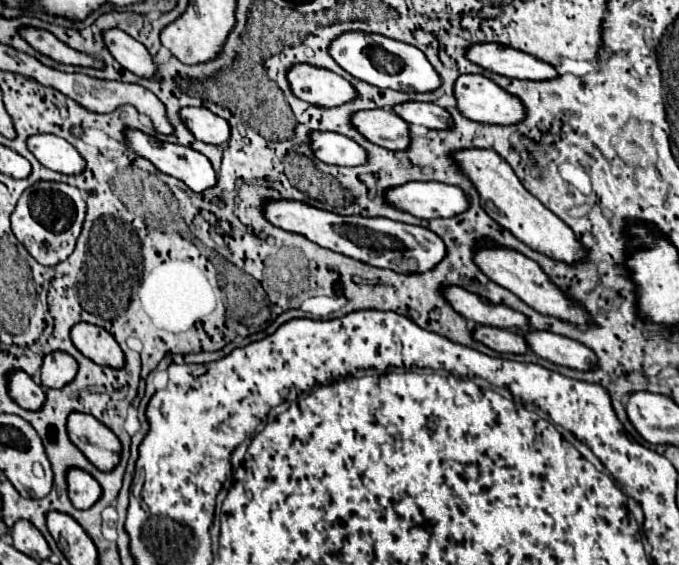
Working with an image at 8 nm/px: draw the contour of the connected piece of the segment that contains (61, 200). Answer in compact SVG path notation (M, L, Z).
M37 181L21 193L15 211L11 213L11 229L37 263L55 267L73 253L85 221L85 211L87 205L77 187L61 181Z

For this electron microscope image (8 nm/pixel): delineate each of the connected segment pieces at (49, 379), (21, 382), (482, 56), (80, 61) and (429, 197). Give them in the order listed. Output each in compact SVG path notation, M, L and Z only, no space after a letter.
M49 353L41 365L43 387L63 387L77 373L77 361L67 353Z
M11 369L7 373L7 389L13 401L29 411L41 409L45 401L45 391L41 385L37 385L25 371L21 369Z
M475 43L465 49L465 57L491 71L499 73L503 77L515 77L515 79L553 79L557 77L557 71L553 65L543 63L523 51L499 45L499 43Z
M21 27L19 29L21 37L39 53L59 61L59 63L69 63L69 65L83 65L83 67L101 67L101 63L95 63L89 55L79 53L65 43L61 43L53 33L45 29L35 29L35 27Z
M409 181L383 193L383 201L419 219L453 217L469 207L459 187L435 181Z

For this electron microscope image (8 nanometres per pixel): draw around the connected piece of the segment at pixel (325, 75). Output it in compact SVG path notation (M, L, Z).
M309 63L291 65L285 77L295 97L319 107L335 107L355 97L355 89L343 77Z

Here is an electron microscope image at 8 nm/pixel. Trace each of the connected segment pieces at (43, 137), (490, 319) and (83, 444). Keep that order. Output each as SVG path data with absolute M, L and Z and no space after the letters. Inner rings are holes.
M39 133L27 137L27 149L37 157L41 165L59 173L73 175L73 173L81 173L85 167L85 161L77 153L77 149L57 135Z
M449 285L449 289L441 289L445 293L445 301L465 319L475 321L479 325L491 325L491 327L523 327L527 325L527 317L519 311L513 311L505 305L493 305L491 301L485 301L485 297L477 297L475 293L469 293L467 289L461 289L457 285Z
M69 413L67 433L73 445L101 471L111 471L119 463L121 443L111 429L101 425L93 415Z

